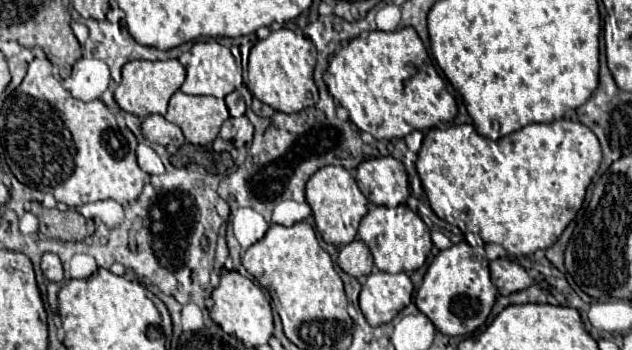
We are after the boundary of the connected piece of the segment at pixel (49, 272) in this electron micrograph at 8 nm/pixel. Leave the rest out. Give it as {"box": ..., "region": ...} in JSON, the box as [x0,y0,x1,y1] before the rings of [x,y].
{"box":[42,254,64,282],"region":[[[44,254],[42,256],[42,274],[50,282],[62,282],[64,272],[62,272],[62,262],[56,254]]]}

